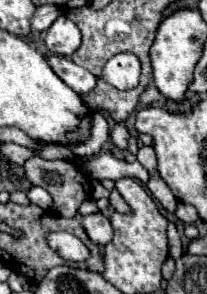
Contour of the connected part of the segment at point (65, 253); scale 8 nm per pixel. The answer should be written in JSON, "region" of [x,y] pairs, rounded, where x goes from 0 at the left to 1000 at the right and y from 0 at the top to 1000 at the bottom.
{"region":[[[319,786],[242,793],[232,799],[232,833],[329,888],[396,888],[396,881],[425,881],[425,867],[435,867],[415,833],[377,806],[357,806]]]}

